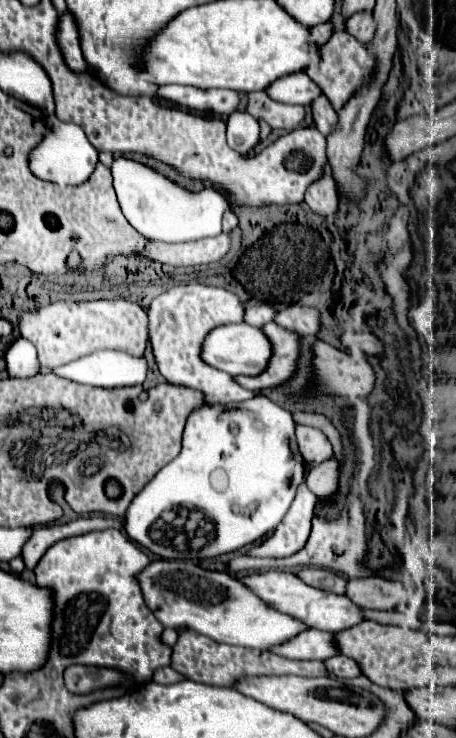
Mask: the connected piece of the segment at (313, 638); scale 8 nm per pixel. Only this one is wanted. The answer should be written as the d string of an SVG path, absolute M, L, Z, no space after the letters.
M303 630L287 642L269 648L269 652L289 660L325 660L339 654L333 634L319 630Z

